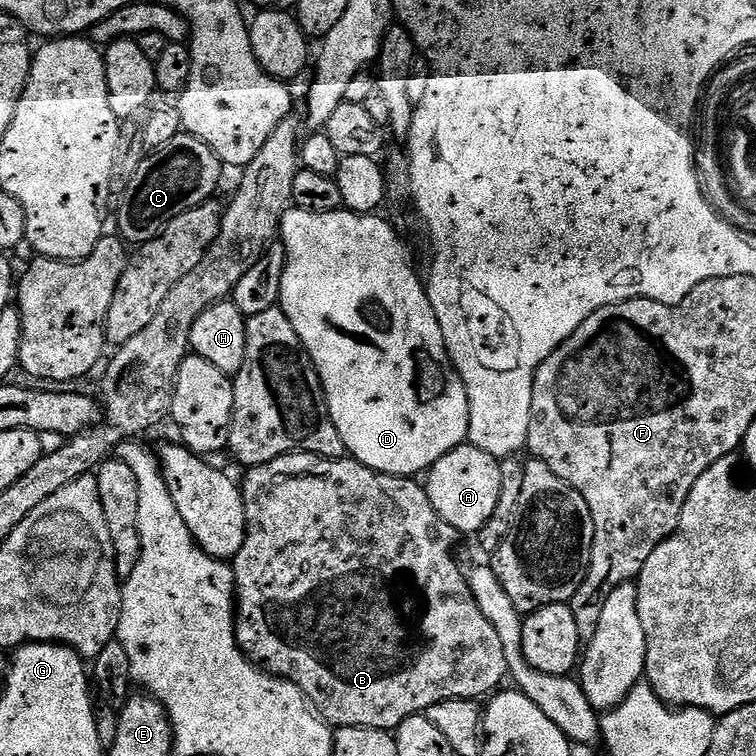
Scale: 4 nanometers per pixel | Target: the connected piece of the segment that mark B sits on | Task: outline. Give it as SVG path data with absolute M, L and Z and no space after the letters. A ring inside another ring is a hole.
M290 452L256 468L247 469L243 474L246 536L242 548L230 561L236 583L236 643L245 656L259 664L265 672L297 684L320 719L333 729L366 726L395 730L402 722L406 722L406 718L427 713L428 708L438 702L454 698L484 698L503 685L500 683L506 680L508 667L506 657L502 654L502 641L498 639L494 626L486 622L486 614L478 610L478 602L474 602L474 594L464 579L461 565L456 565L452 557L452 547L456 544L458 533L436 513L423 483L407 476L375 472L351 458L327 460L325 456L315 456L313 452Z

